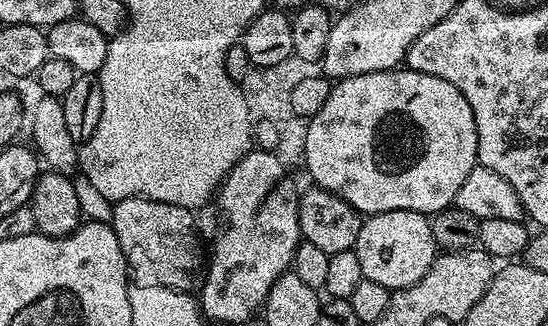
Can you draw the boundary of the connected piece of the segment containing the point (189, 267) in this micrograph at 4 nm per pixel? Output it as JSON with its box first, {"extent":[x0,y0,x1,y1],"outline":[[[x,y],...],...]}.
{"extent":[109,197,206,292],"outline":[[[144,197],[117,199],[112,210],[109,225],[122,247],[129,277],[135,285],[153,283],[180,292],[199,291],[206,273],[206,254],[202,252],[193,211]]]}

